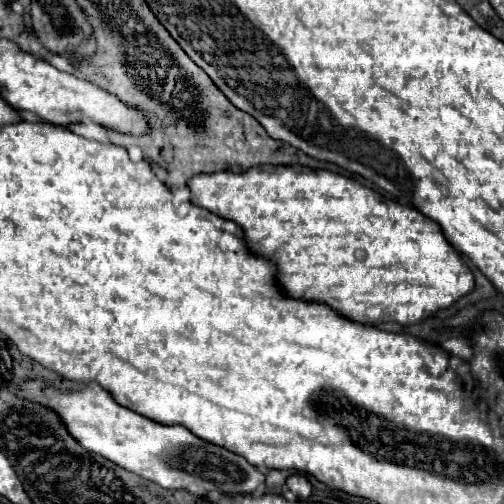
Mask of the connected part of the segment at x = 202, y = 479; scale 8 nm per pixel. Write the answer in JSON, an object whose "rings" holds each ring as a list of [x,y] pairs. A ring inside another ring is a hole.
{"rings":[[[26,380],[18,388],[20,396],[48,404],[60,414],[68,432],[88,450],[96,452],[122,468],[170,490],[188,490],[194,494],[248,494],[266,484],[266,474],[238,454],[210,444],[184,426],[164,426],[130,408],[120,406],[110,392],[98,384],[88,384],[78,392],[64,392],[42,380]]]}

